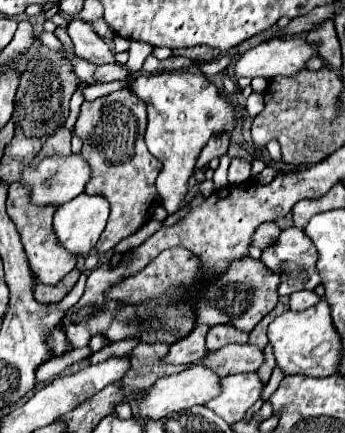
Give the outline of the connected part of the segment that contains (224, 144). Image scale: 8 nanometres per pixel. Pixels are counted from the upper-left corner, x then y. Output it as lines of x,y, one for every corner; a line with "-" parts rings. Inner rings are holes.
221,133
212,137
202,150
197,164
193,170
197,183
205,180
205,173
202,171
213,158
220,158
226,154
230,144
230,137
226,133

